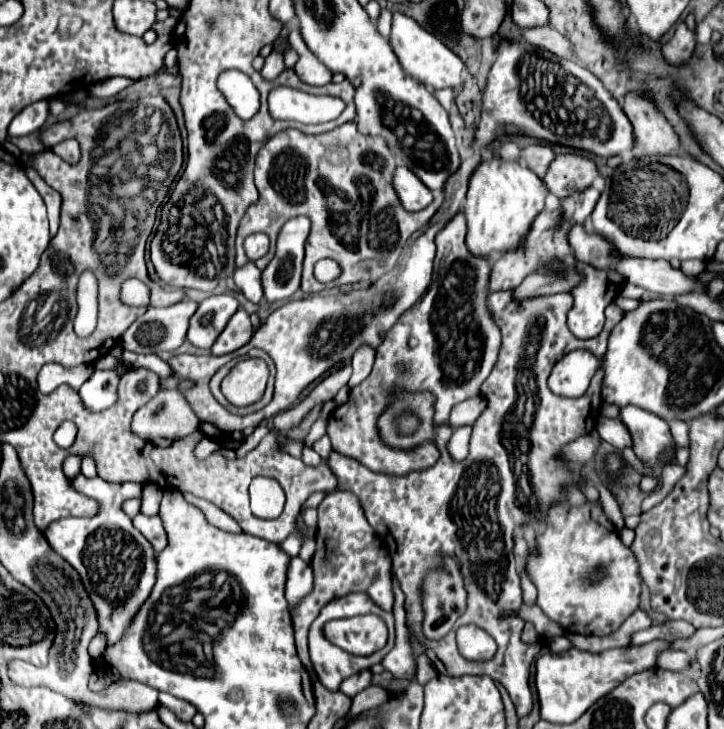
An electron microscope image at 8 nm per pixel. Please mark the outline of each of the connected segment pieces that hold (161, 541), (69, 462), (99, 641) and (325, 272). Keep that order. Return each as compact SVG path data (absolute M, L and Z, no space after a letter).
M137 514L133 518L133 526L153 544L155 548L155 554L159 554L165 546L167 546L167 534L161 526L161 518L149 518L149 516L143 516L143 514Z
M69 456L63 462L63 472L67 478L75 478L79 474L79 466L81 466L81 458L79 456Z
M97 634L89 643L88 653L91 658L102 657L106 649L106 638L104 634Z
M325 258L315 264L315 278L319 282L333 282L341 276L341 264L337 260Z

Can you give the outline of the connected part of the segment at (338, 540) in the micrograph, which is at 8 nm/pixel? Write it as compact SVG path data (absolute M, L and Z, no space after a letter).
M333 490L325 496L325 500L317 506L319 510L319 524L317 524L317 550L311 558L313 568L313 590L301 598L293 608L289 608L293 618L293 630L295 630L295 644L299 650L299 658L313 674L313 666L309 660L309 648L307 648L307 630L311 622L317 618L321 608L329 604L333 598L341 598L351 592L365 592L371 596L371 600L381 606L383 610L391 612L395 594L393 594L393 564L389 558L389 552L369 526L365 512L361 510L361 502L353 492L347 490Z

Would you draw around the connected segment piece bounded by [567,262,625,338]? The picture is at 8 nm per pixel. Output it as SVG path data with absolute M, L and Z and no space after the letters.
M575 262L577 270L585 274L585 282L573 290L573 308L569 310L569 330L577 338L595 338L603 330L603 310L621 292L625 280L615 270L597 270L593 266Z

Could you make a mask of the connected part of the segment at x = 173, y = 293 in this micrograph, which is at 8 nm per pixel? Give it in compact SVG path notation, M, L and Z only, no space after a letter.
M155 282L147 284L151 288L151 306L171 306L185 300L185 292L177 288L163 288Z

